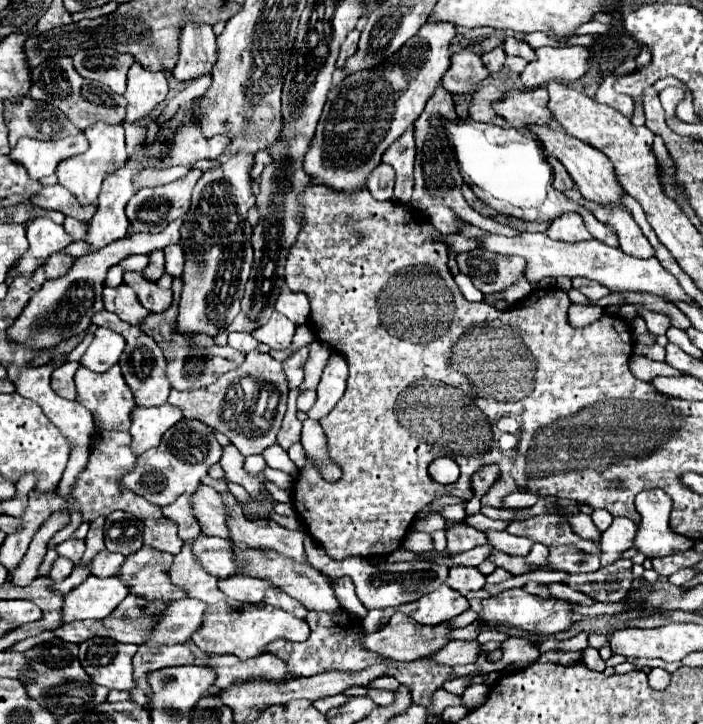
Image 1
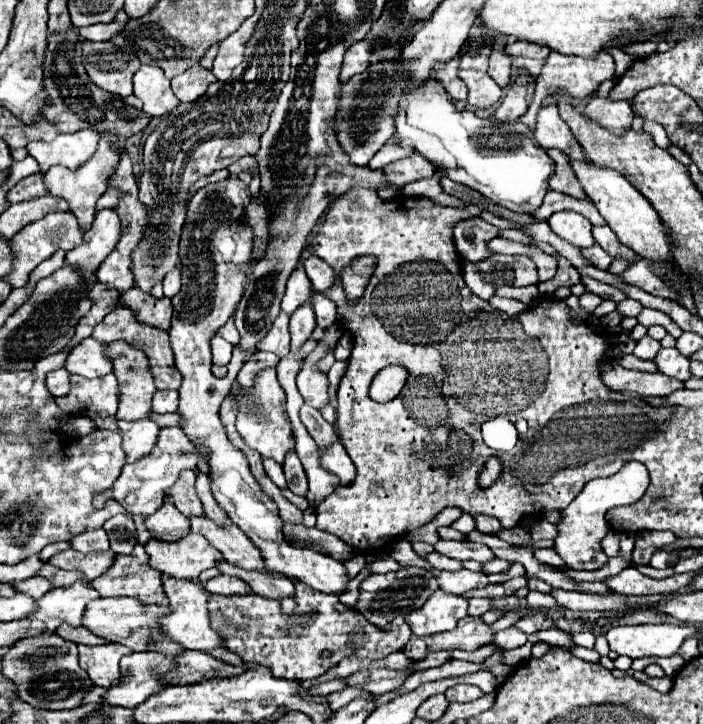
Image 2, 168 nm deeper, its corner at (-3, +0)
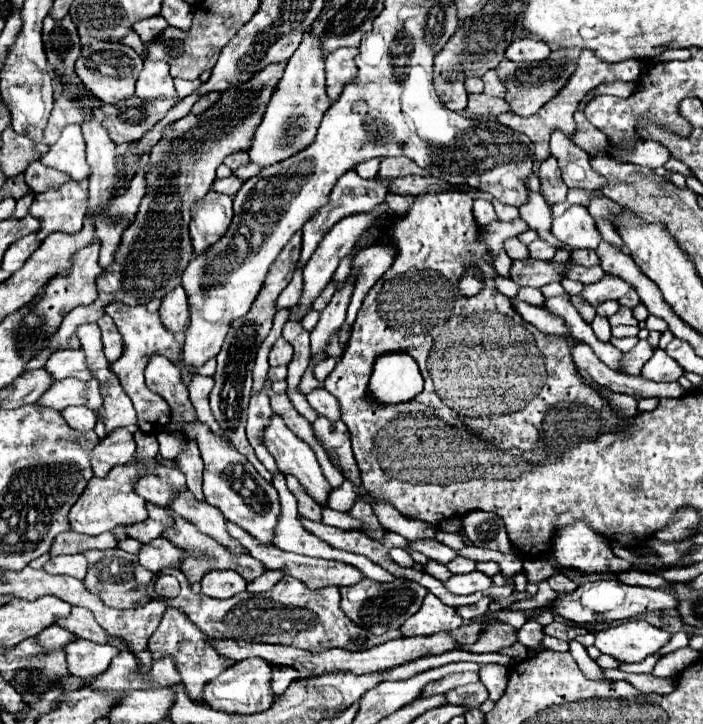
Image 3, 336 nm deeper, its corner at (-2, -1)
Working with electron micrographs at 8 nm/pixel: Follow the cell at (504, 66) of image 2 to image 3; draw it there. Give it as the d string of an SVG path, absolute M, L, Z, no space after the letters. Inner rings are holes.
M494 68L494 70L488 70L488 72L482 76L482 80L484 80L484 92L486 92L488 96L500 96L500 98L504 98L506 88L504 88L504 84L502 84L496 68Z

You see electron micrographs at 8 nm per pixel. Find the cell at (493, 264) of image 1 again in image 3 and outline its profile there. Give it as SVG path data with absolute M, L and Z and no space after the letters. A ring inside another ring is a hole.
M514 260L510 268L510 278L520 286L542 288L544 284L556 282L562 278L566 264L556 262L542 262L542 260Z

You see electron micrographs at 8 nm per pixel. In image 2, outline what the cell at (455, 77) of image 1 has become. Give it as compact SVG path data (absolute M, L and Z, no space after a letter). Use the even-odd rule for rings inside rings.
M471 69L471 71L459 71L459 77L467 83L469 87L467 103L473 105L475 109L493 107L503 97L503 89L497 83L493 83L487 73Z

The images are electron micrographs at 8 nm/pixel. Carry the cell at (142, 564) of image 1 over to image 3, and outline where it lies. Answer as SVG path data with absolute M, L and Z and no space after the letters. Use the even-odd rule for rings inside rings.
M120 548L112 550L94 550L94 552L84 552L88 556L88 574L84 578L86 588L94 592L104 604L110 608L138 608L148 604L152 598L148 596L148 584L154 580L154 572L142 568L138 564L136 554L128 554Z

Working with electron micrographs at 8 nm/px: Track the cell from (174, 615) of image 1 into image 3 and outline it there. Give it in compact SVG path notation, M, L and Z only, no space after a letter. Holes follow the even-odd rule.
M74 606L74 612L70 612L68 620L62 620L62 626L70 628L70 632L74 632L78 638L86 638L100 644L110 642L110 634L94 620L94 614L88 608Z

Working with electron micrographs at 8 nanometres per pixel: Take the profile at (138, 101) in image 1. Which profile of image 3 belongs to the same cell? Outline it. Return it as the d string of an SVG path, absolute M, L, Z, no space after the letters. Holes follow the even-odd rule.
M144 62L144 68L136 82L136 96L142 100L172 100L178 104L182 98L176 94L174 80L166 62Z

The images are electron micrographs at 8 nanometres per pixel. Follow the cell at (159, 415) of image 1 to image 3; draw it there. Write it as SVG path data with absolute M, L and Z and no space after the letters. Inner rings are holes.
M116 428L102 440L102 444L94 448L94 454L90 456L94 476L102 478L114 466L134 460L134 454L136 454L134 436L126 428Z

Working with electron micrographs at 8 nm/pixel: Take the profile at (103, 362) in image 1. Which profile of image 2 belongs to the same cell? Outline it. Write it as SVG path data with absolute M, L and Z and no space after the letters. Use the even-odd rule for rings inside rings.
M87 337L81 341L81 345L73 347L71 353L67 355L67 363L65 369L69 373L77 373L81 377L87 379L95 379L95 377L103 377L107 373L111 373L111 361L103 355L103 343L99 343L93 337Z

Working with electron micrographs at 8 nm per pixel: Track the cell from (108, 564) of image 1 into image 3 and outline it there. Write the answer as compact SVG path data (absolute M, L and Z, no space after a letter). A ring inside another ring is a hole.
M74 554L74 556L52 556L46 564L44 570L50 574L66 574L66 576L74 576L78 580L84 580L86 570L88 570L88 560L82 554Z

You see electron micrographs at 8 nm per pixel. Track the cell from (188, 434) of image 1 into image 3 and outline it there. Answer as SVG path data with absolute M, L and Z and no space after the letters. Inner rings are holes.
M156 458L146 460L146 462L128 462L128 464L122 464L118 468L112 468L106 478L92 478L88 482L86 490L82 492L82 496L78 498L78 502L70 510L68 518L70 518L72 530L96 536L100 532L112 530L118 524L130 526L130 524L146 520L146 516L148 516L146 500L134 492L134 484L140 480L140 476L146 470L156 468L156 466L160 466L160 462Z

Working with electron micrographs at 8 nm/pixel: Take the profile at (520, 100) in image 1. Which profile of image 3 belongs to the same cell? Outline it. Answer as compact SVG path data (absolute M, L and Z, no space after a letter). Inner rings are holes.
M554 130L550 138L550 152L556 156L562 178L568 188L586 188L586 190L598 190L604 186L606 180L598 176L598 172L590 166L590 156L572 142L570 136L566 136L562 130Z

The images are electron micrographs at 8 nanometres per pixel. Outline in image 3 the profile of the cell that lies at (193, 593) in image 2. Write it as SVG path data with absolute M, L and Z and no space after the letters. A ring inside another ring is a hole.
M174 606L166 608L158 630L148 640L148 648L150 648L152 656L168 654L168 656L174 656L174 660L178 660L178 670L182 674L182 682L186 684L186 692L194 702L198 702L198 692L202 690L202 684L206 684L206 680L220 676L226 668L236 664L234 660L228 660L222 654L218 654L216 648L212 646L212 642L208 640L208 636L198 626L194 626L194 622L190 622L190 618L182 610L174 608Z

